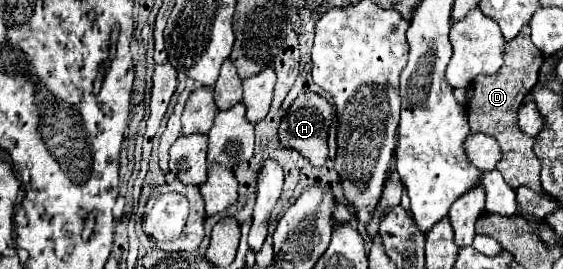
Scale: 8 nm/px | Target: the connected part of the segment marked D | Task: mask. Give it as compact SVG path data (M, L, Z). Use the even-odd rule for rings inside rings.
M523 26L523 30L513 40L507 42L507 46L505 46L505 64L501 66L501 70L497 74L493 74L493 76L475 78L475 82L473 82L475 96L467 104L471 134L477 134L477 132L491 134L499 142L501 160L499 160L497 170L503 174L505 182L511 188L527 186L537 194L545 194L545 192L543 192L541 180L539 180L539 172L541 172L539 158L533 152L535 140L531 136L527 136L525 132L521 132L521 128L517 124L517 108L519 108L521 100L537 84L537 72L539 72L541 64L543 64L543 54L531 42L529 26Z

